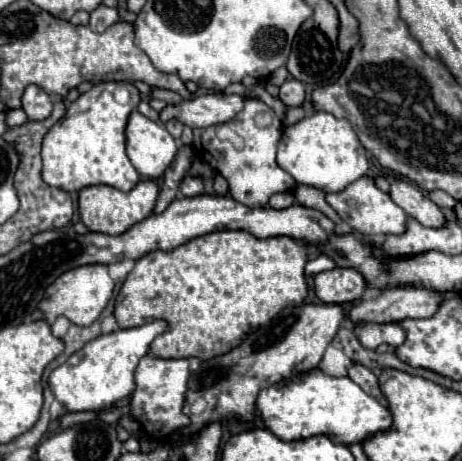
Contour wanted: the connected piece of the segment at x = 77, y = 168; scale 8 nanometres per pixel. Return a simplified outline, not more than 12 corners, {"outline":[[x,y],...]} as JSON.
{"outline":[[131,82],[83,92],[43,138],[43,182],[129,192]]}

